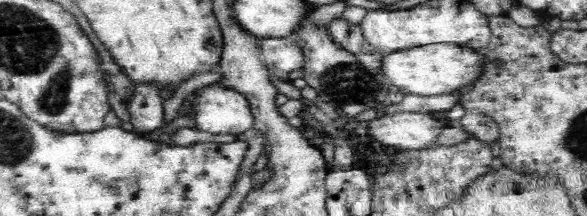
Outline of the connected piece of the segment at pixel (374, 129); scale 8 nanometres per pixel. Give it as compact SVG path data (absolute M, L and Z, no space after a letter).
M397 112L369 121L367 135L398 150L431 149L449 124L438 114Z

